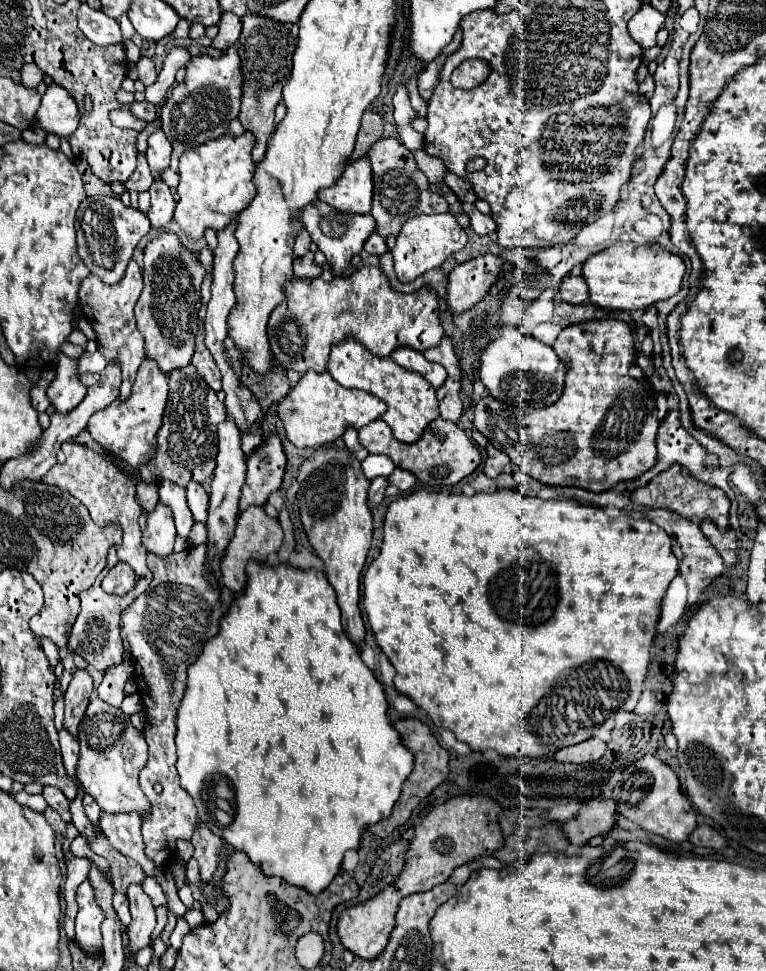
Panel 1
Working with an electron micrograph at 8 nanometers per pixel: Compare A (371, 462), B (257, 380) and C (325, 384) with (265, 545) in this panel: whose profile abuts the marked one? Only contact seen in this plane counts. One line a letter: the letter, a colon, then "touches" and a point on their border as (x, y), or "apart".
A: apart
B: apart
C: apart

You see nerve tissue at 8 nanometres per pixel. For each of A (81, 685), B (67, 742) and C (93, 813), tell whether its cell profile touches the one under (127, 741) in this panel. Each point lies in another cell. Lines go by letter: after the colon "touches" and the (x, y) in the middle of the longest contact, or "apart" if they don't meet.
A: touches (83, 718)
B: touches (78, 756)
C: touches (94, 800)

